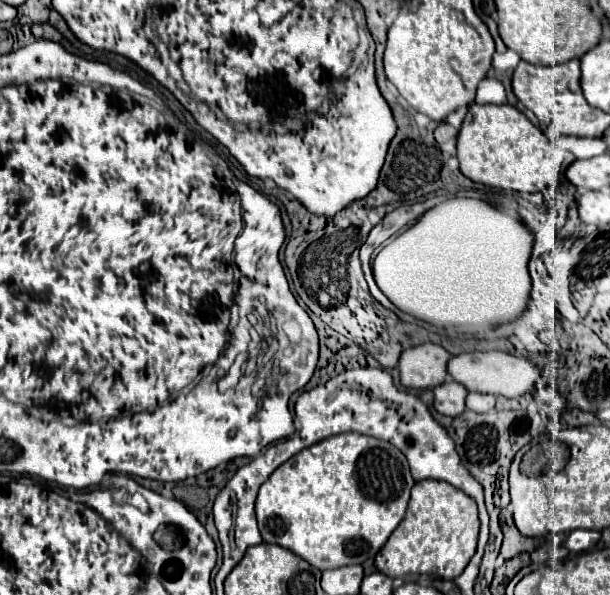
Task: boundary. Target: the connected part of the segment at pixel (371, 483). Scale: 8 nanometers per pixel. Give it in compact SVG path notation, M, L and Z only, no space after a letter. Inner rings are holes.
M344 432L304 448L272 472L272 476L258 490L258 528L264 542L292 550L320 570L364 564L368 558L378 554L378 550L402 522L412 486L414 478L410 474L410 466L406 456L396 446L374 436Z

